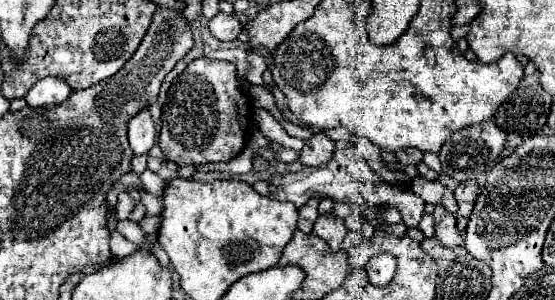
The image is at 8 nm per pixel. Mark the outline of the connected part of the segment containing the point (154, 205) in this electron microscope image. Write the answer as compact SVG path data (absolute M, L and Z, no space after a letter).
M140 190L140 194L142 194L142 204L146 208L146 216L158 216L160 208L162 208L162 198L146 194L144 190Z

